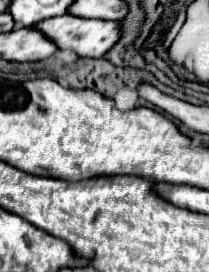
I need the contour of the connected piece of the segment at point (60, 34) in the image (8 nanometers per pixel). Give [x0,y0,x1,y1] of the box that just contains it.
[36,16,122,58]

